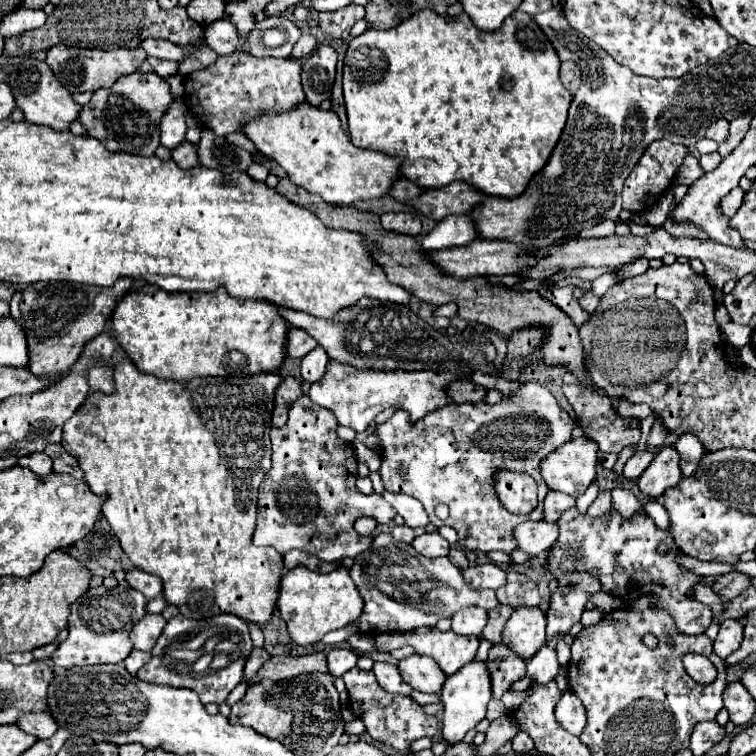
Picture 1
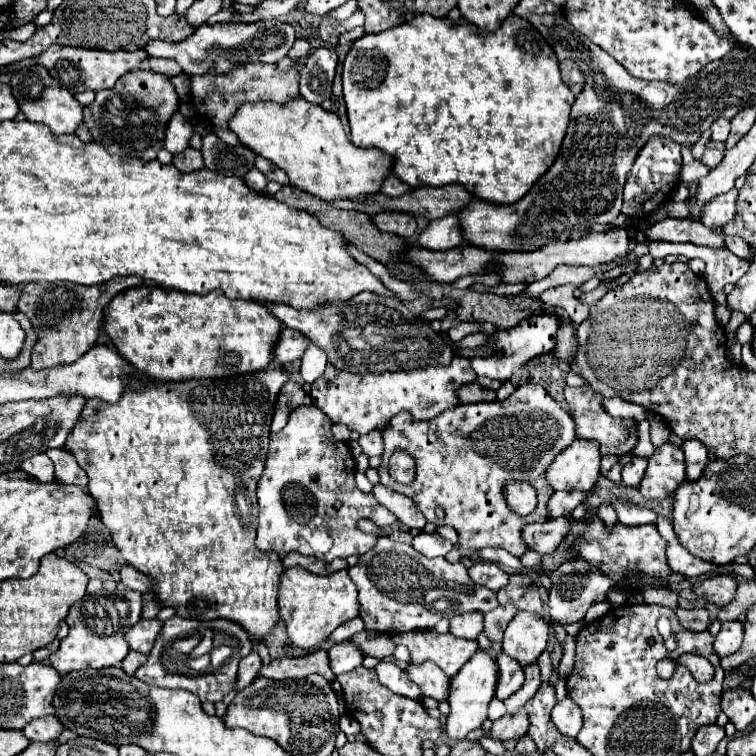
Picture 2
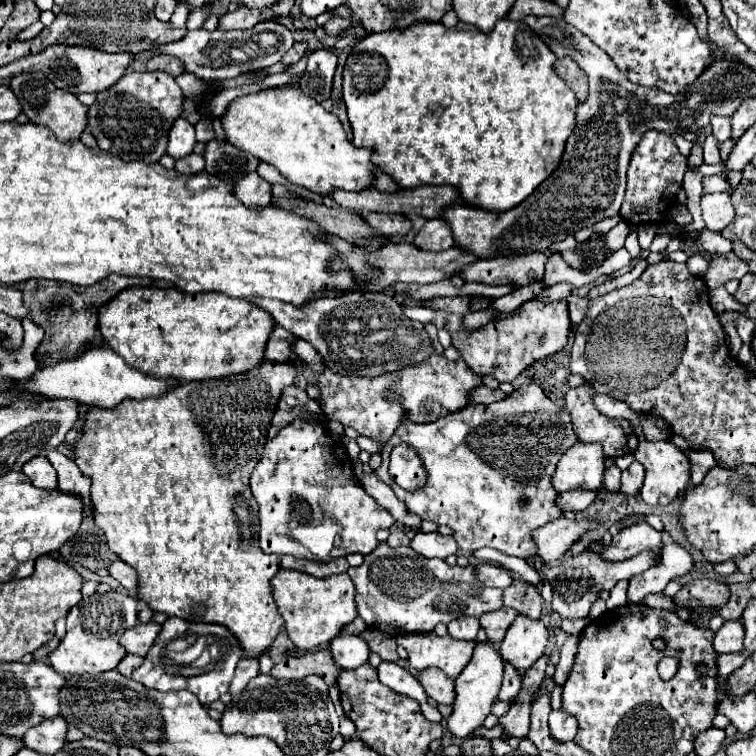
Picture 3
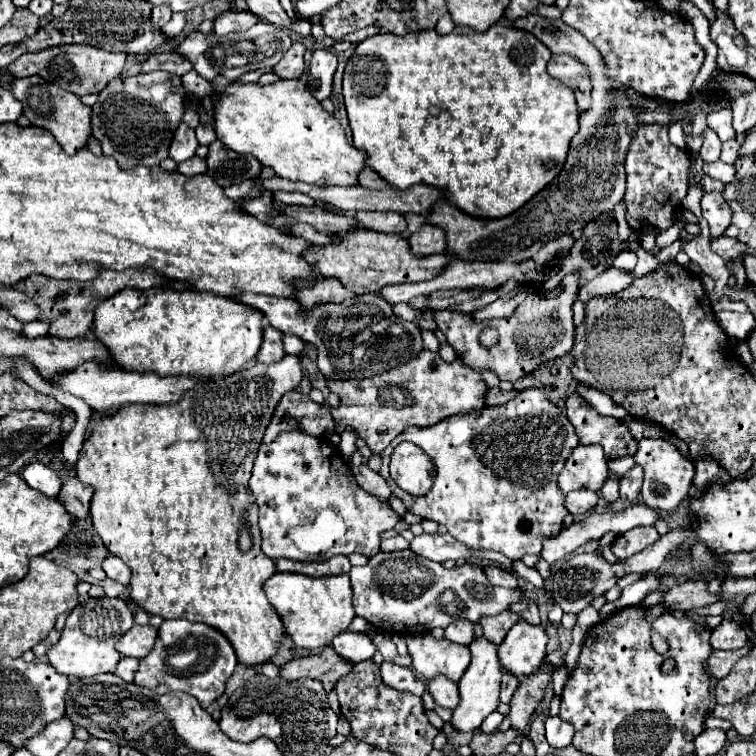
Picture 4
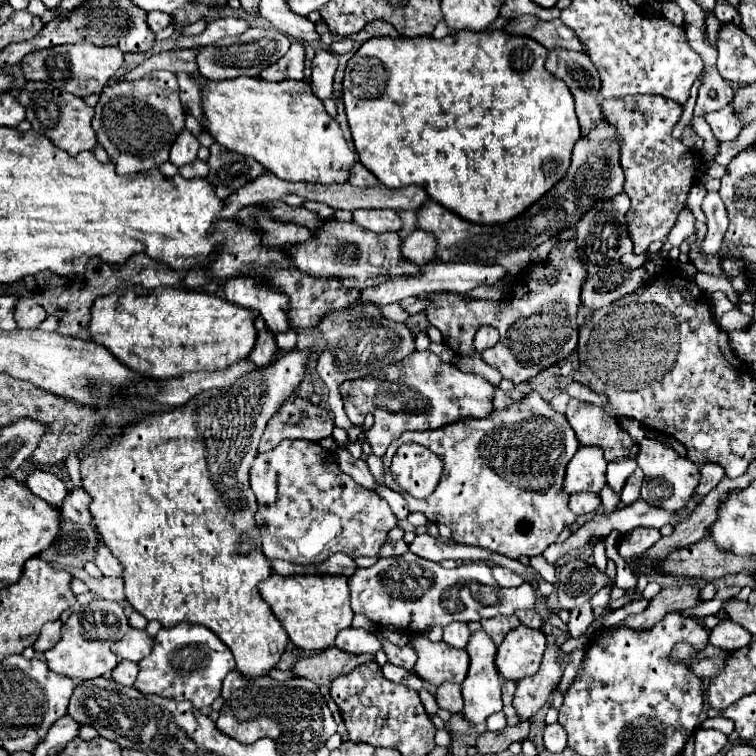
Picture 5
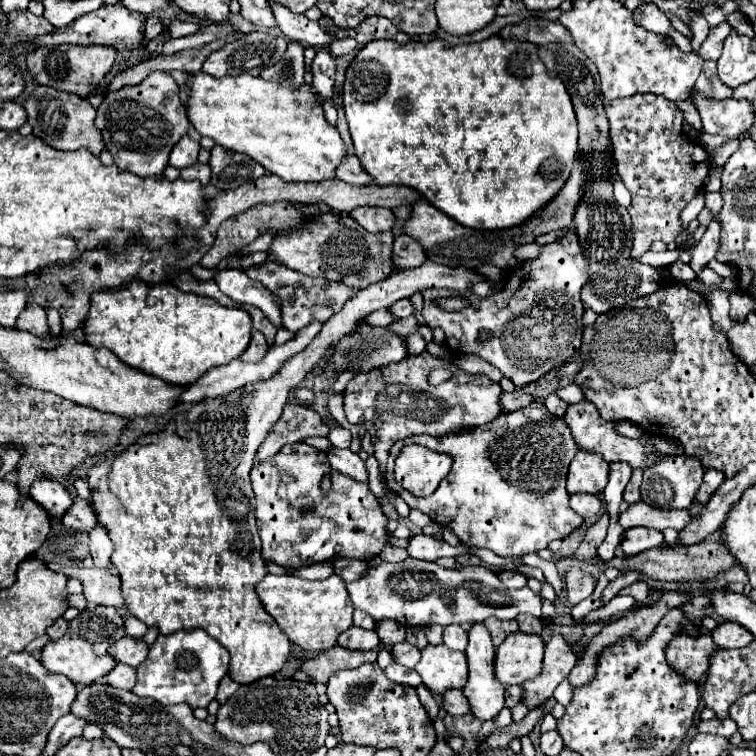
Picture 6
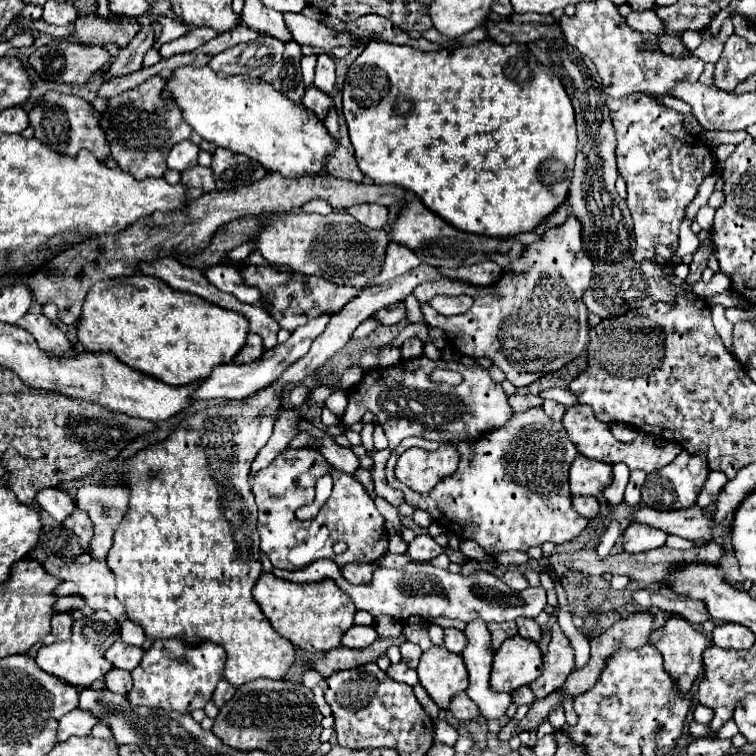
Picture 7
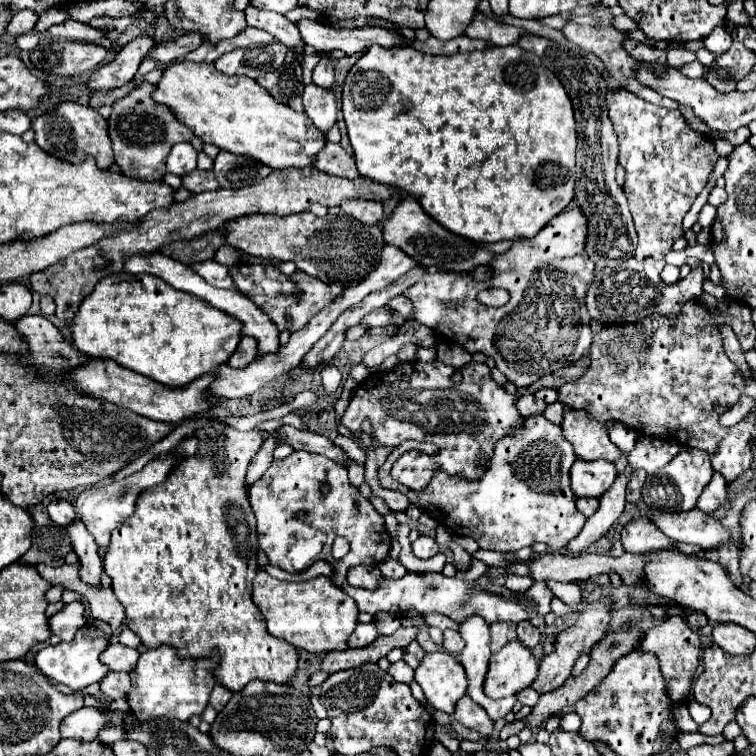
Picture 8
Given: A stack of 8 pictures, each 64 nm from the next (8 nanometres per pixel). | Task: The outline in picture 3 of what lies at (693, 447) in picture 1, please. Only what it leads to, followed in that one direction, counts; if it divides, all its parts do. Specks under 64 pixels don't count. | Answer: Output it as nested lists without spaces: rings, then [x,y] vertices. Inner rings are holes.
[[[702,450],[700,452],[690,452],[688,458],[690,458],[690,464],[692,464],[690,482],[692,482],[692,486],[698,486],[704,480],[704,476],[708,474],[708,470],[712,470],[716,466],[716,460],[710,452],[702,452]]]

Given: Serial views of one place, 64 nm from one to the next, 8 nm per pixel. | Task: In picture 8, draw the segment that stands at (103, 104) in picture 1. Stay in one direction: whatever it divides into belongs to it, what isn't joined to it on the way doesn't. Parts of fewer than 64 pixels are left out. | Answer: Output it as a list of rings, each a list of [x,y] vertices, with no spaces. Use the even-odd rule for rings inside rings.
[[[142,82],[142,86],[134,88],[126,98],[118,100],[112,106],[112,116],[108,120],[108,132],[114,146],[114,158],[120,166],[122,174],[142,180],[142,182],[158,182],[166,174],[166,156],[170,148],[178,142],[190,142],[194,132],[184,126],[170,108],[156,104],[152,100],[154,84]]]

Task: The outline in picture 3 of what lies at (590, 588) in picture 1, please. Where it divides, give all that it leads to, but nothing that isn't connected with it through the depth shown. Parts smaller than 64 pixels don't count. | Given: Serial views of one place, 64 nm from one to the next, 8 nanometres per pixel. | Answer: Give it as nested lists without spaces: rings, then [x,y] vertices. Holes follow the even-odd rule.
[[[644,550],[638,556],[632,556],[630,560],[624,560],[624,562],[608,562],[608,560],[602,560],[598,552],[582,552],[566,558],[556,566],[544,564],[542,576],[554,590],[552,610],[556,610],[562,618],[586,618],[590,612],[590,606],[596,602],[596,598],[602,592],[612,590],[616,582],[622,578],[630,580],[632,576],[642,574],[644,570],[654,566],[658,558],[660,558],[660,550]]]

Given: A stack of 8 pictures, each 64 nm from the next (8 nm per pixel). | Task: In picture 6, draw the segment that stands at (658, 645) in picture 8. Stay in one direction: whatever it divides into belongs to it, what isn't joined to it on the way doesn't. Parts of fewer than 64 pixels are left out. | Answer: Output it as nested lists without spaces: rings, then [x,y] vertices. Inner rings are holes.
[[[680,632],[666,646],[666,662],[686,680],[698,682],[708,670],[708,656],[712,652],[714,644],[710,644],[710,634],[700,634],[694,638]]]

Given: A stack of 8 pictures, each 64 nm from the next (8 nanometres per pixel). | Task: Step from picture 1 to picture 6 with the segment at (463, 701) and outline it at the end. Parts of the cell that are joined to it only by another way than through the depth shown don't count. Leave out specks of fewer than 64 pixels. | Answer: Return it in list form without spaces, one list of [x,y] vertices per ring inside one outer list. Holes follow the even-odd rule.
[[[474,624],[468,630],[468,646],[466,646],[466,658],[468,658],[468,682],[464,686],[464,696],[468,698],[470,706],[472,706],[472,714],[480,720],[492,720],[494,716],[498,716],[498,712],[506,706],[506,692],[504,686],[496,684],[494,680],[494,654],[496,648],[490,640],[490,632],[484,624]]]

